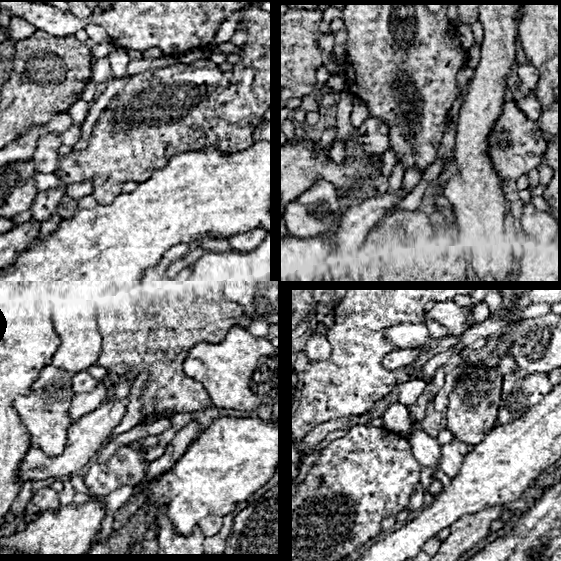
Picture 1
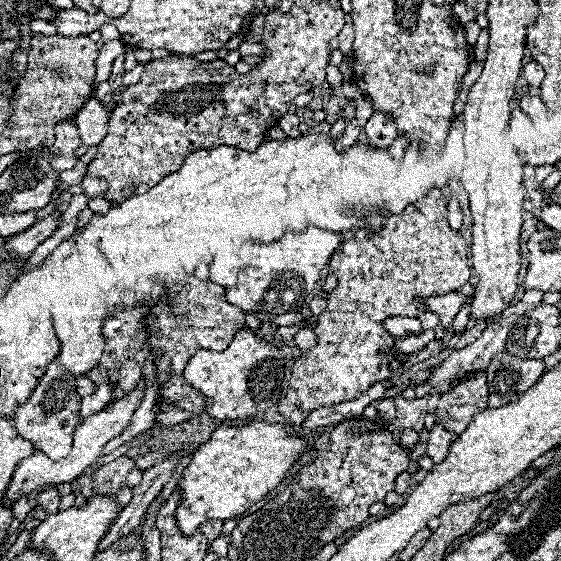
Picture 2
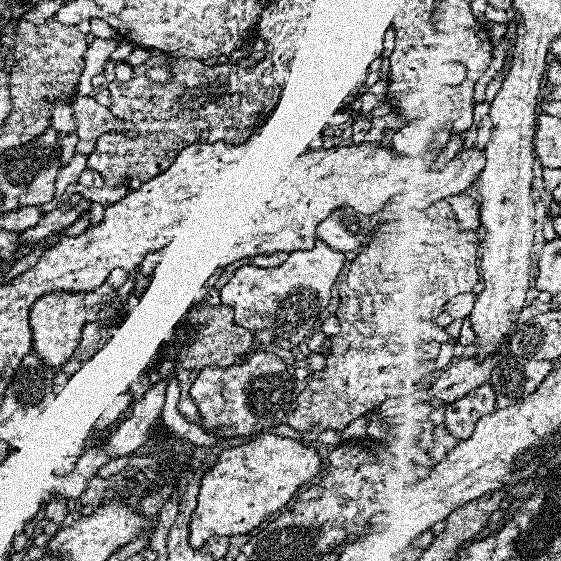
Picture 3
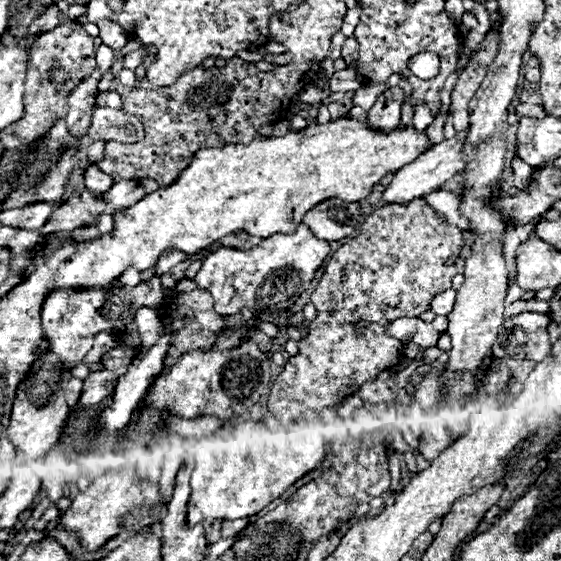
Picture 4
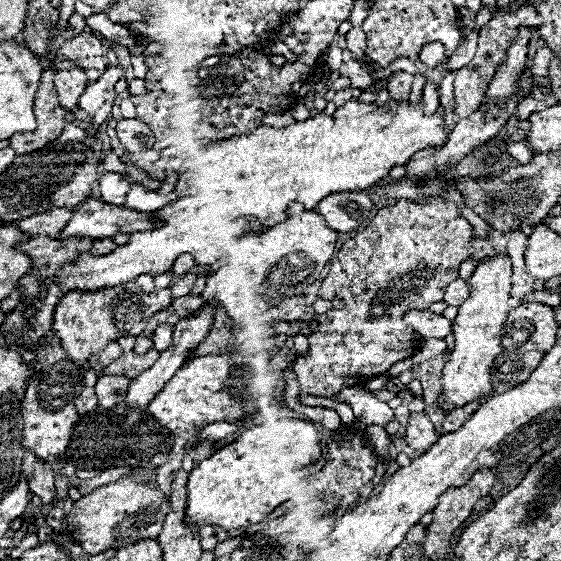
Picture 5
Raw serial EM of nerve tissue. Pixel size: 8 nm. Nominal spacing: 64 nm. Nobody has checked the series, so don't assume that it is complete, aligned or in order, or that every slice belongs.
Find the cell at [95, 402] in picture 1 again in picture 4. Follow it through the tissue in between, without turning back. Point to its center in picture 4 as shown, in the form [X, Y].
[97, 385]

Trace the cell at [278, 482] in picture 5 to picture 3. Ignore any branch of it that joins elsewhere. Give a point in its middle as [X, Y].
[250, 484]

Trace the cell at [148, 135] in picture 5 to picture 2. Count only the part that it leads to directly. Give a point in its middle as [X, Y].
[92, 120]

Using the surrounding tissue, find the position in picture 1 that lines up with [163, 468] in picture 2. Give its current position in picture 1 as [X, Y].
[161, 462]

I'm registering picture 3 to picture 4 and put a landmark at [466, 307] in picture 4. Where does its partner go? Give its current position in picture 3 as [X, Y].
[487, 308]

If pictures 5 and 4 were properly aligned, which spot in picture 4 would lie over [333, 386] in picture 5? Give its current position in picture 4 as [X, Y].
[328, 397]

